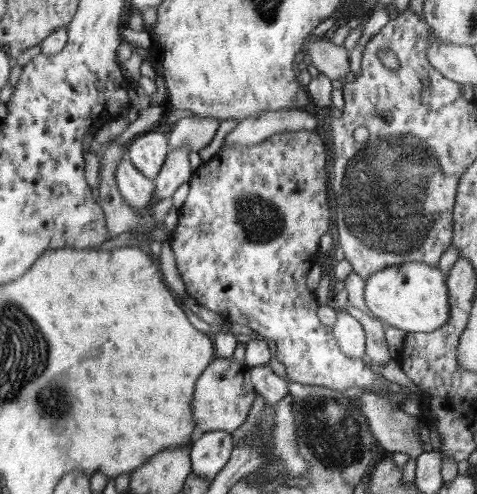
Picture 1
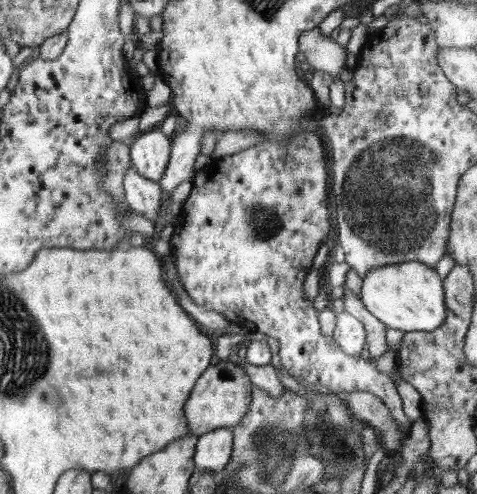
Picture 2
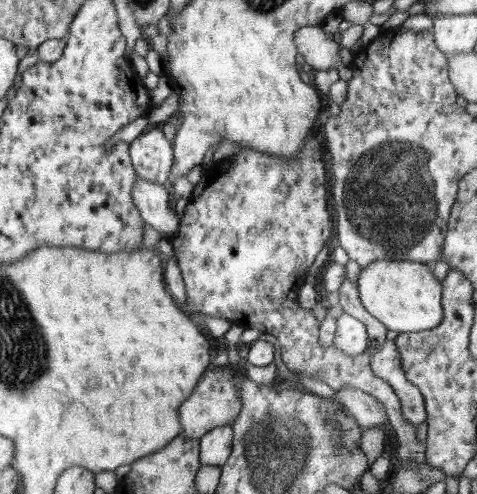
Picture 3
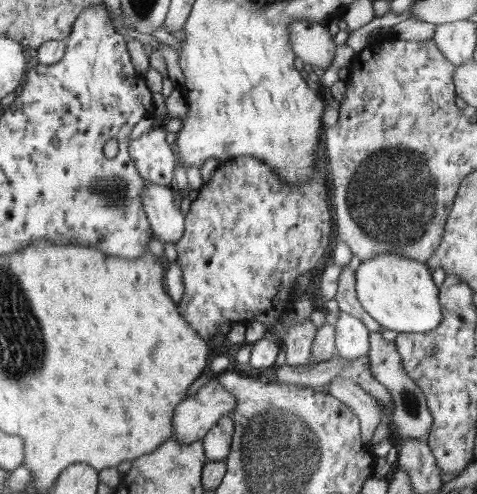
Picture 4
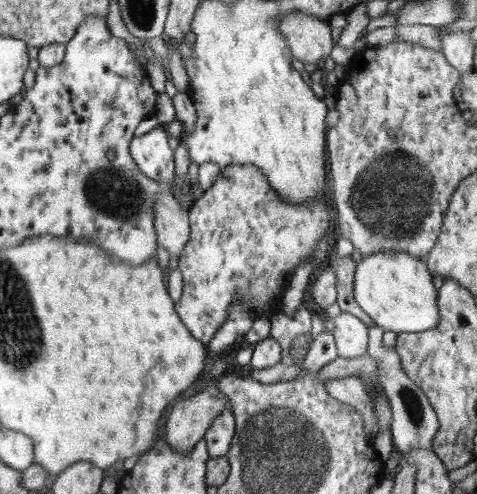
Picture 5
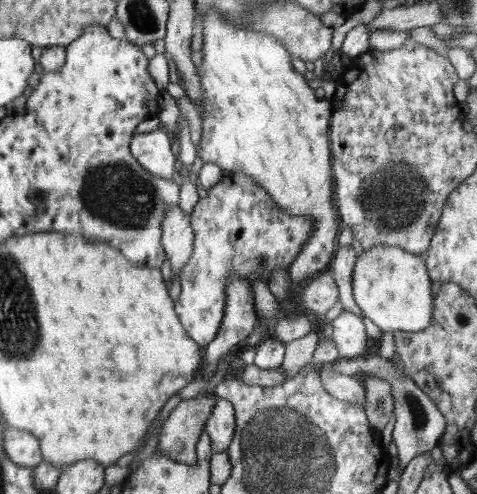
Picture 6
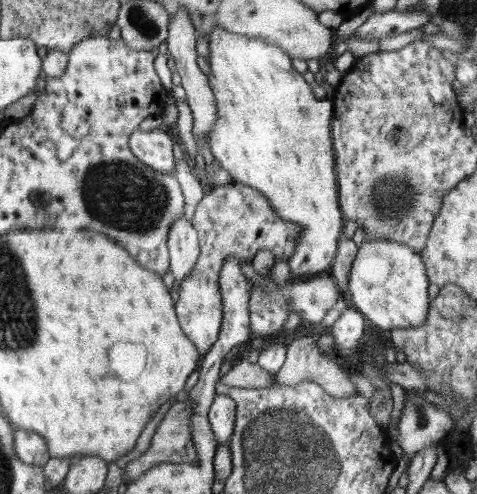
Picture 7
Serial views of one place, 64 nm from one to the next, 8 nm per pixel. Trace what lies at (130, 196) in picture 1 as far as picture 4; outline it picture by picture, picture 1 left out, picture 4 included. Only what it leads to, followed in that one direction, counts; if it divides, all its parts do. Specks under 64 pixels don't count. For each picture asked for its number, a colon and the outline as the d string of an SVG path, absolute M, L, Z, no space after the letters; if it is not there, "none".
2: M129 166L123 174L123 188L125 188L125 202L129 204L129 210L155 222L159 206L165 200L159 182L143 178L141 174L135 172L133 166Z
3: M135 178L131 198L145 224L161 232L161 238L171 238L179 228L179 210L169 208L169 190L165 184L153 184Z
4: M147 184L141 190L141 202L153 234L159 242L179 242L183 236L183 208L177 208L171 198L169 186Z

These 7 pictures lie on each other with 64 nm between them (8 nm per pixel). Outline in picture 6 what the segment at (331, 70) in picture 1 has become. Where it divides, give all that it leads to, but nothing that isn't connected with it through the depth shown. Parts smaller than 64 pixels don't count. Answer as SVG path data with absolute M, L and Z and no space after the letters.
M275 2L269 6L263 6L263 10L253 12L253 28L263 30L279 38L279 42L287 48L291 58L299 58L303 62L315 62L317 58L327 58L327 50L331 46L333 28L327 28L321 24L319 16L311 14L303 6L289 4L289 2Z

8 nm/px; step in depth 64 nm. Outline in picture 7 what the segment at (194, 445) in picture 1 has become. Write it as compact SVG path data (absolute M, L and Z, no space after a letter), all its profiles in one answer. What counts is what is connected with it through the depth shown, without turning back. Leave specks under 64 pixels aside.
M217 394L207 410L207 420L209 428L215 436L217 446L223 446L231 440L233 428L235 428L235 404L229 400L229 396Z

